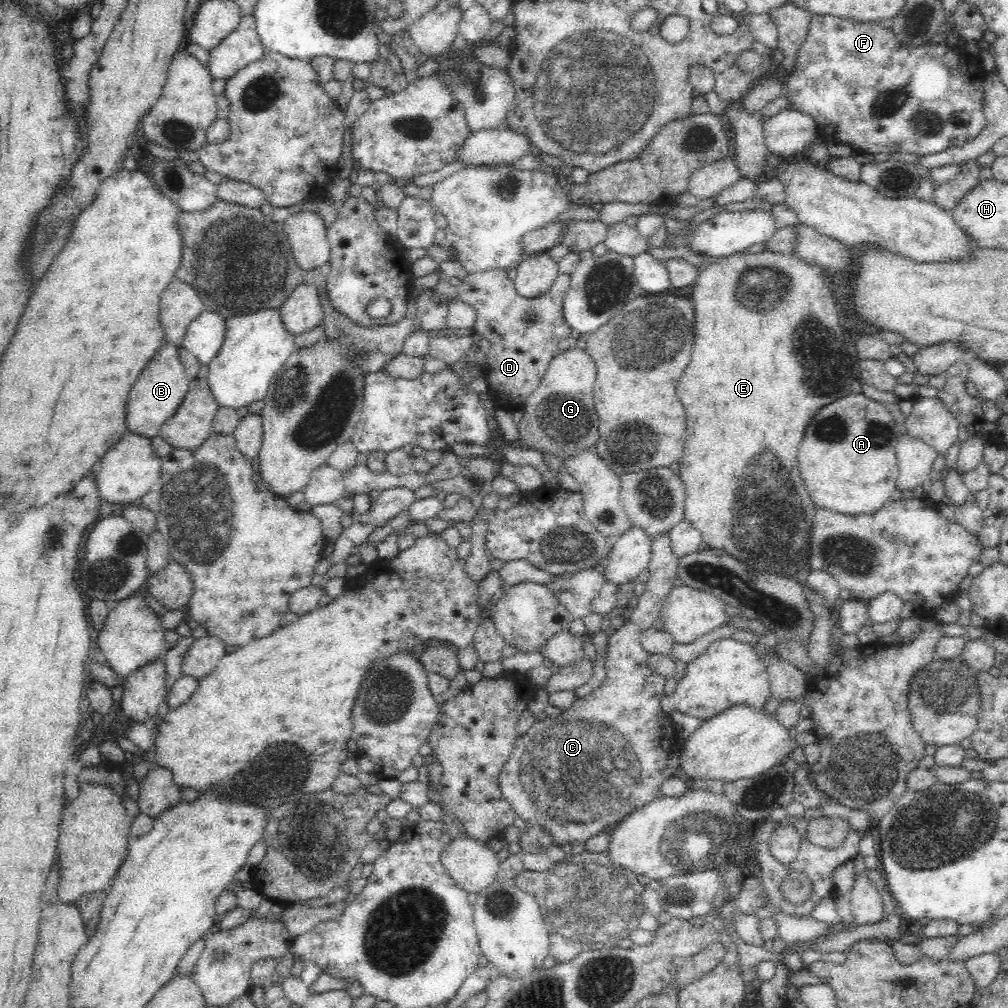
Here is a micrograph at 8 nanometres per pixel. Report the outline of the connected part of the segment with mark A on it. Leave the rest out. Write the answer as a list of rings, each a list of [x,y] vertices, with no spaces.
[[[862,393],[846,394],[829,402],[826,406],[820,406],[820,408],[816,410],[816,415],[813,415],[813,418],[808,420],[808,428],[805,429],[797,455],[801,478],[804,480],[804,485],[806,486],[806,490],[808,490],[808,494],[810,494],[812,500],[816,502],[816,506],[828,508],[830,511],[841,512],[842,514],[872,514],[872,512],[878,511],[886,502],[889,502],[892,492],[895,491],[897,487],[899,463],[897,455],[895,454],[895,447],[903,432],[904,428],[896,423],[896,420],[892,418],[891,413],[882,403],[866,397]]]

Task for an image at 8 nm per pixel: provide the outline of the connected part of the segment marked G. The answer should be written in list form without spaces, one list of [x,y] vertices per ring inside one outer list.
[[[570,347],[557,354],[522,406],[524,416],[517,424],[517,430],[526,447],[557,457],[570,457],[583,449],[596,451],[598,416],[592,398],[595,380],[596,363],[585,349]]]

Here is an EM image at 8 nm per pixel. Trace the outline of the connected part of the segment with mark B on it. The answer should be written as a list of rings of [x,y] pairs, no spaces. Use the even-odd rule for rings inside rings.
[[[166,342],[152,362],[144,368],[138,382],[134,384],[130,398],[128,398],[128,412],[126,412],[125,426],[127,432],[144,437],[159,435],[160,428],[168,421],[184,400],[189,389],[191,379],[185,373],[184,367],[178,358],[178,346]]]

